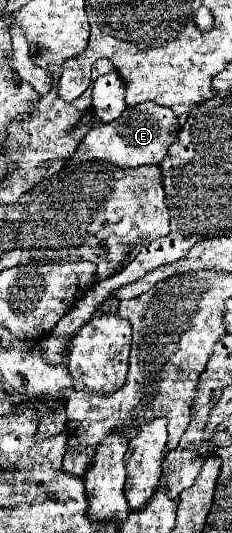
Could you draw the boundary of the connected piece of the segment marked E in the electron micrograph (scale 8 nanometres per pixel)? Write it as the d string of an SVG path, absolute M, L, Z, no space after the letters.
M143 101L135 107L127 107L119 119L111 123L95 125L79 143L77 151L69 163L81 163L89 159L109 161L117 167L139 167L139 165L159 165L169 151L169 145L175 141L181 125L175 113L169 107L157 105L153 101Z

